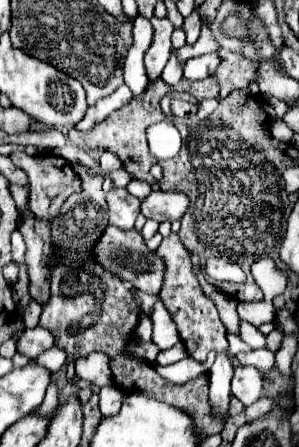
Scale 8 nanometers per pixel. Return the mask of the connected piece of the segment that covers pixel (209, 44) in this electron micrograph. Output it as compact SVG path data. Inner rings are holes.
M201 17L201 23L201 34L197 43L179 49L179 59L181 59L183 63L186 62L187 59L191 59L191 57L197 57L197 55L203 55L203 53L213 53L213 51L219 49L219 43L215 41L215 37L213 37L213 33L211 33L209 22L204 17Z

